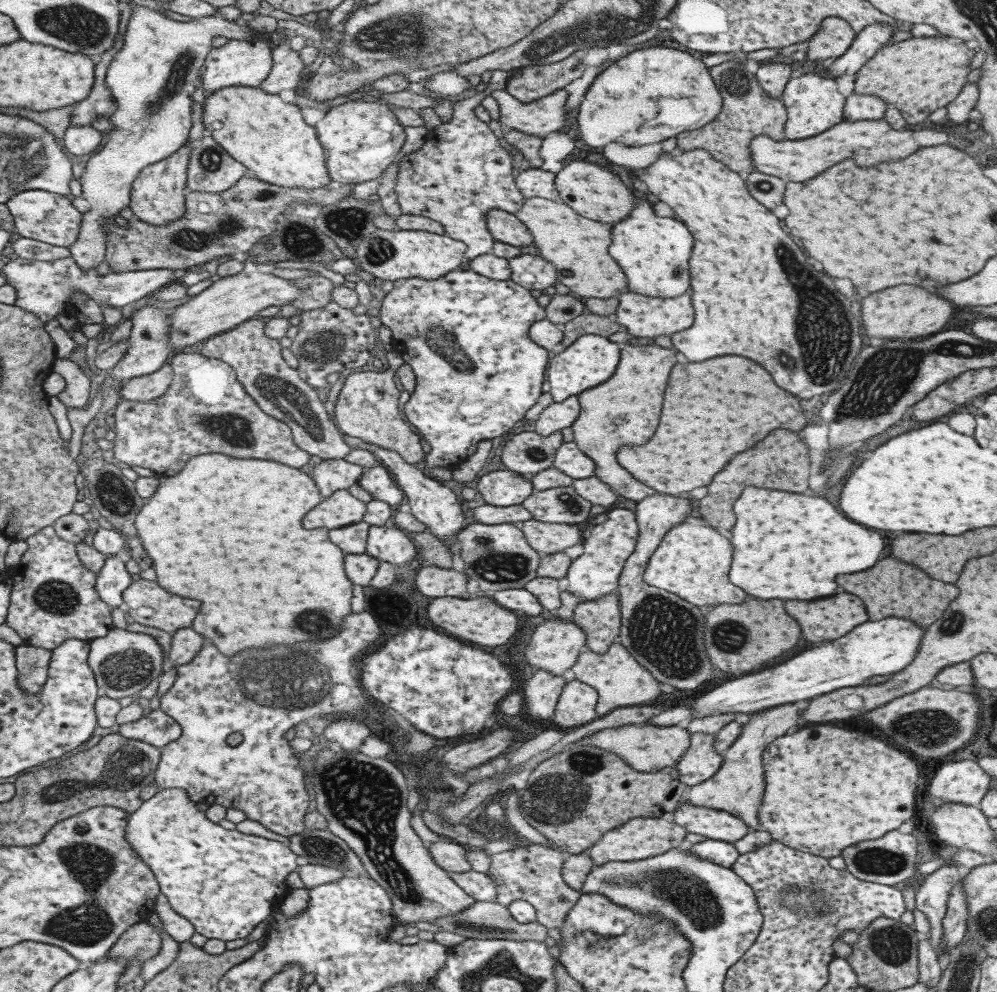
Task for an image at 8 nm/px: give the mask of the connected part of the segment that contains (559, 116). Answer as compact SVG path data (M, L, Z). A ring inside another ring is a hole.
M563 88L553 90L551 94L529 103L517 101L504 89L493 90L489 95L498 104L498 121L504 129L519 130L523 134L531 134L531 137L543 139L547 134L559 131L567 121L565 116L567 92Z

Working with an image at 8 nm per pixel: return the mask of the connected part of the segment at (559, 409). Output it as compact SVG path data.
M577 395L567 397L561 402L552 402L539 413L539 417L534 421L534 431L539 435L547 436L573 425L577 416L579 416Z

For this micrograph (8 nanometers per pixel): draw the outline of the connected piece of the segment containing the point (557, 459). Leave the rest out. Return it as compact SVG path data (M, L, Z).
M573 441L562 442L559 445L551 466L575 480L589 478L589 476L593 476L593 470L595 470L593 460L577 449L577 445Z

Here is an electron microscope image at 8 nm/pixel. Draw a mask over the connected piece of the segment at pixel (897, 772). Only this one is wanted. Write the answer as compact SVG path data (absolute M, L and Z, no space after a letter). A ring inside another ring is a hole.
M802 724L799 728L801 730L797 730L797 732L792 732L791 734L787 732L787 734L772 740L763 748L760 756L764 771L765 788L761 806L759 806L757 811L757 820L759 820L758 824L763 826L765 831L769 832L771 839L775 839L793 850L800 850L821 858L833 858L833 856L839 856L845 846L851 846L851 844L857 844L857 842L863 842L864 840L875 840L875 838L883 836L885 832L895 830L899 824L903 824L907 818L913 816L915 788L917 788L919 772L917 772L915 762L907 754L903 754L903 752L899 752L895 748L889 748L883 742L873 740L869 736L863 736L863 734L857 734L857 732L849 732L849 730L841 730L841 728L835 728L835 726Z

